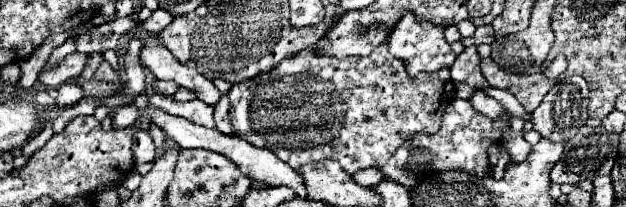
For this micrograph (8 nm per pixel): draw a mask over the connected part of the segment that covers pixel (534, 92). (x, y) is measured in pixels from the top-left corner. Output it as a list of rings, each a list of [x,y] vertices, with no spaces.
[[[491,58],[481,60],[481,72],[493,88],[515,94],[515,98],[521,102],[521,106],[527,112],[533,112],[541,104],[543,96],[547,94],[552,85],[552,82],[542,72],[533,74],[533,76],[511,74],[511,72],[501,70]]]

